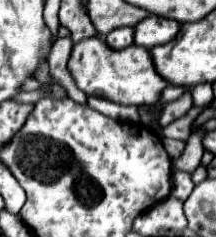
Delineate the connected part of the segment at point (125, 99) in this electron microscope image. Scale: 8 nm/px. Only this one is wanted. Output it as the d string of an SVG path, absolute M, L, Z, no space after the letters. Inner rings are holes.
M87 38L85 42L75 44L69 58L69 70L77 86L85 94L107 98L111 102L125 106L155 104L161 98L161 92L169 86L169 82L157 74L149 50L143 50L143 46L135 46L135 44L123 50L113 50L101 38Z

